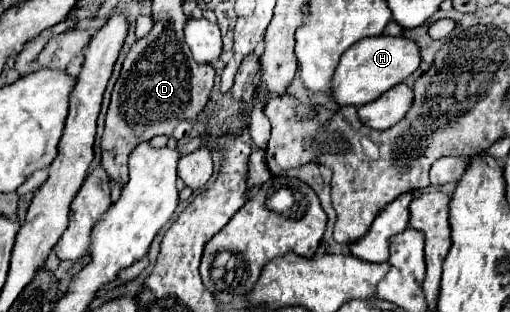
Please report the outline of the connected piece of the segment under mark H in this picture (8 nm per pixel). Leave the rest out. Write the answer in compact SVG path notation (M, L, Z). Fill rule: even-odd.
M374 36L374 38L364 38L356 42L352 48L348 48L342 58L340 66L336 68L334 74L334 100L340 106L354 104L354 106L364 106L376 98L380 98L386 90L392 86L404 82L412 72L418 70L422 62L420 56L420 46L416 40L406 38L406 36Z

